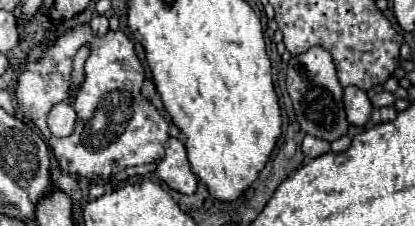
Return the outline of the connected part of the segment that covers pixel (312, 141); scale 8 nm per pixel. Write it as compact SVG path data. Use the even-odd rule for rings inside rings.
M306 135L304 141L302 141L302 151L308 157L320 157L320 155L324 155L324 153L330 151L330 143L322 141L322 139L316 139L312 135Z

